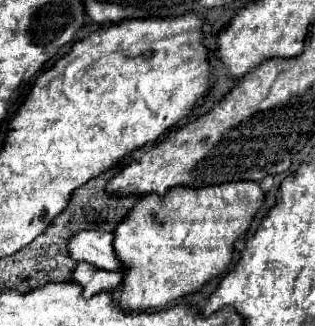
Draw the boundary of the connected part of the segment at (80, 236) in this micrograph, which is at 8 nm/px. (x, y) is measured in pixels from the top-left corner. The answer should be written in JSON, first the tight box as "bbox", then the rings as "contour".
{"bbox":[68,231,122,271],"contour":[[[80,231],[68,241],[68,255],[74,261],[86,261],[98,269],[120,271],[122,265],[116,261],[112,251],[112,233],[106,231]]]}

